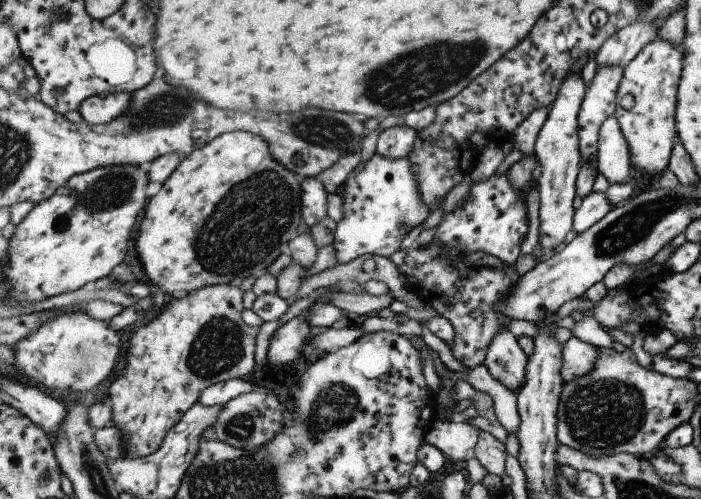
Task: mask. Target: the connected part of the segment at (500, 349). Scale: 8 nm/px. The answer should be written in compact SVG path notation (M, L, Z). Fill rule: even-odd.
M503 329L489 345L484 365L491 376L511 392L518 393L527 384L528 354L521 348L518 336Z

